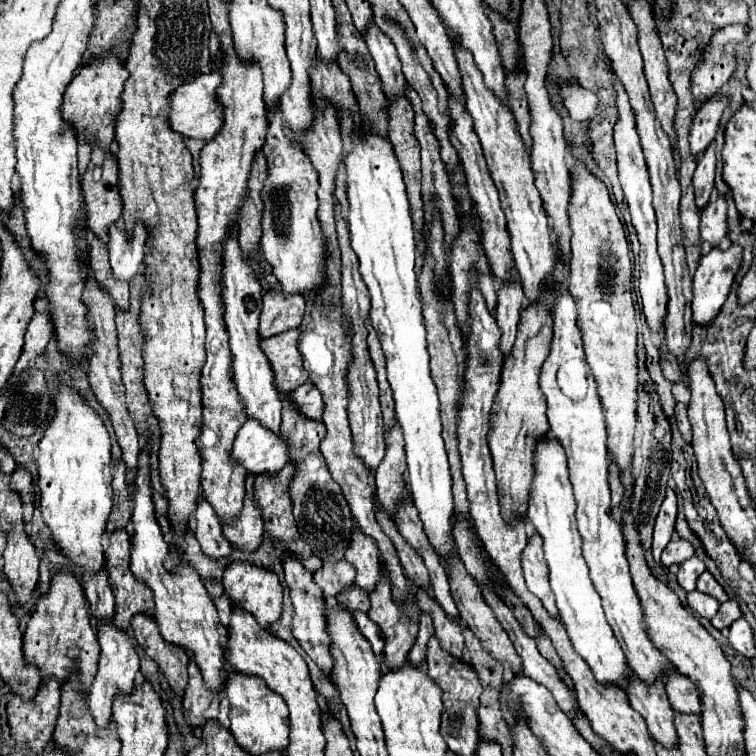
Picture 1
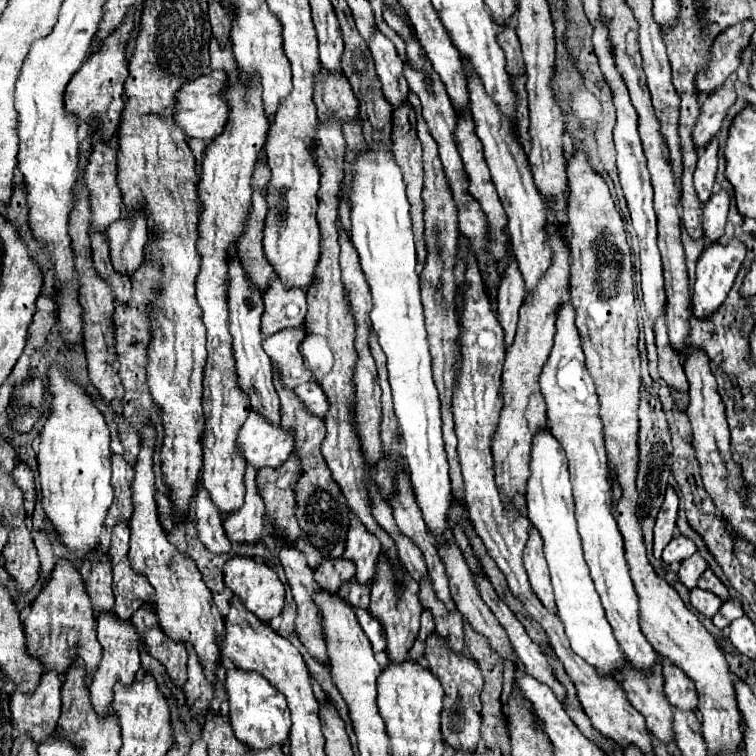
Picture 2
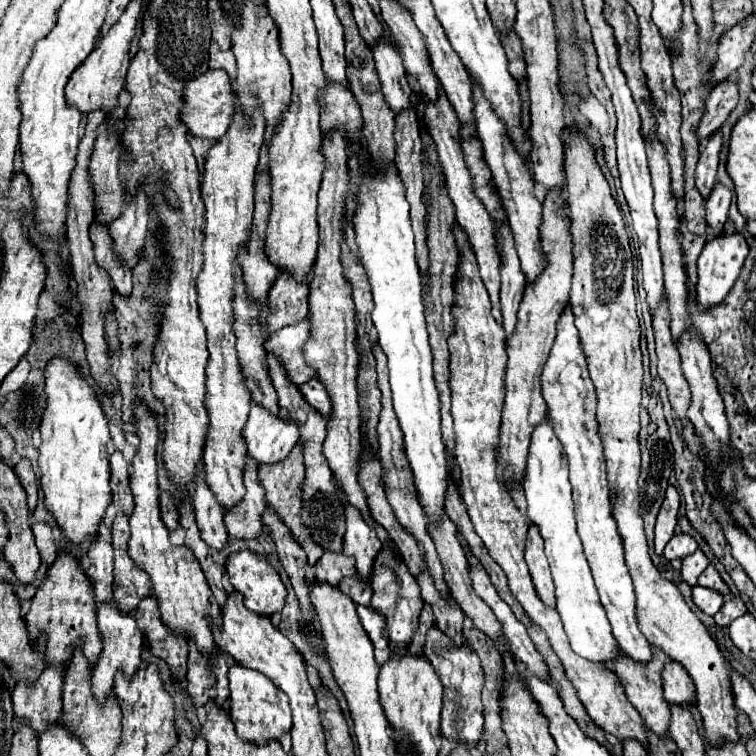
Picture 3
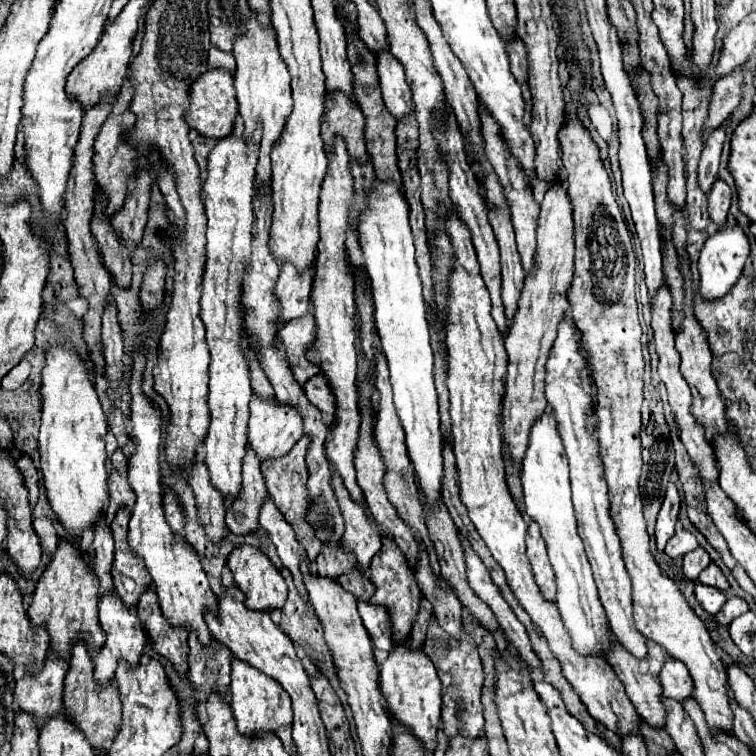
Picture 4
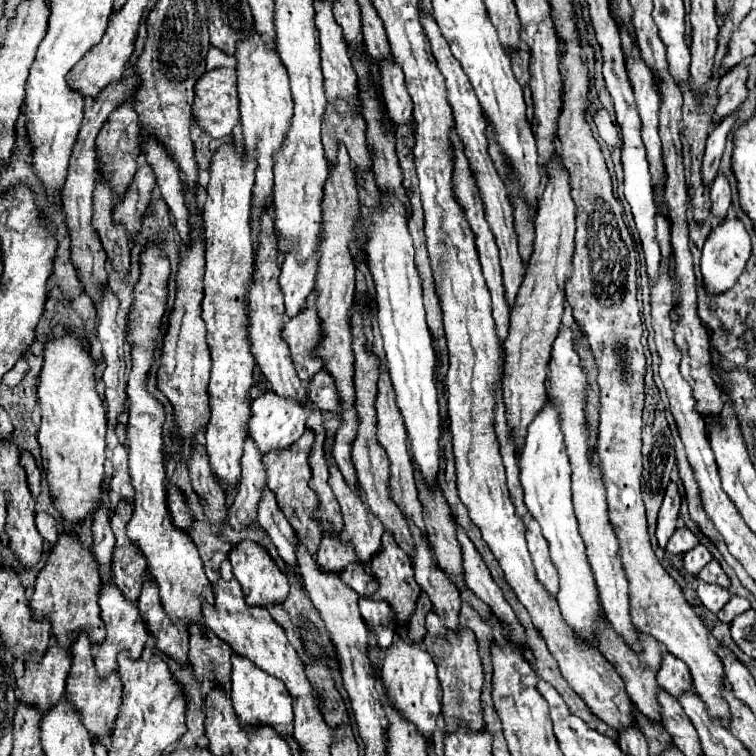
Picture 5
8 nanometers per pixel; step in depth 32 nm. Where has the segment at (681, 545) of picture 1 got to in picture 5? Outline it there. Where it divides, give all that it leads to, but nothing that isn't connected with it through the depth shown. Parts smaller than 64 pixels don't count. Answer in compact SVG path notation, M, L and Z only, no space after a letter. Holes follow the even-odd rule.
M678 528L678 530L672 534L672 538L668 540L666 550L668 550L670 554L684 554L684 552L688 552L690 548L694 548L696 544L698 544L698 538L696 538L688 528Z

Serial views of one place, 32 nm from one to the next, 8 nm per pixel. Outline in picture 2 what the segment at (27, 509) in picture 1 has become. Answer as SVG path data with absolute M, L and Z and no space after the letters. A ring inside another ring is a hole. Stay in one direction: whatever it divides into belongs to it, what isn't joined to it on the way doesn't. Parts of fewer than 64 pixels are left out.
M18 462L16 468L12 470L12 476L16 480L16 484L22 488L24 492L24 508L26 514L32 516L34 512L34 504L36 504L36 486L34 486L34 472L26 462Z

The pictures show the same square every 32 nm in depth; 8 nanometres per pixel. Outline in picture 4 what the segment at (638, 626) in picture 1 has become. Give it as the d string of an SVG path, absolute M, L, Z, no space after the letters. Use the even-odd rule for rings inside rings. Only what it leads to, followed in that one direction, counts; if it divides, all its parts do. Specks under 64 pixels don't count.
M566 320L560 322L558 338L554 340L550 360L546 364L546 400L548 406L556 412L556 422L560 422L560 436L566 448L566 456L570 460L570 482L572 482L572 502L578 520L578 532L584 540L586 556L594 572L594 580L598 586L600 602L606 610L606 618L610 622L610 630L614 636L632 652L634 656L646 656L644 636L636 630L632 620L632 596L630 596L630 576L624 568L622 554L620 554L620 540L614 530L614 522L610 518L610 504L606 496L606 480L604 468L598 452L598 438L596 438L596 424L590 414L592 406L592 384L588 376L588 368L584 358L580 356L580 340L578 330L574 324Z

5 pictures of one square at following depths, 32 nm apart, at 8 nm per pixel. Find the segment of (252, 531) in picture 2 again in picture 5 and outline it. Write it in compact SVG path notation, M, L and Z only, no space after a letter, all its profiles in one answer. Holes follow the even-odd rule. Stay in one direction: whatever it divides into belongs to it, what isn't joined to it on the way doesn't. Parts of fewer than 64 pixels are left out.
M246 432L244 454L242 454L242 478L234 504L228 512L228 522L234 528L244 528L256 520L256 506L260 500L260 492L266 484L264 476L266 476L266 468L262 462L262 452L252 440L250 432Z

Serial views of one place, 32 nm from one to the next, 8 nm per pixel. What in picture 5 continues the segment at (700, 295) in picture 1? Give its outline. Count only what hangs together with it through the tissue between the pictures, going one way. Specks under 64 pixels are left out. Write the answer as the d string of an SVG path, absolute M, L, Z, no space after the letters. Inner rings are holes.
M726 216L706 238L706 244L702 248L702 276L704 276L704 284L708 288L708 292L726 292L730 290L738 276L744 272L746 262L750 258L750 234L744 230L744 224L738 216Z

